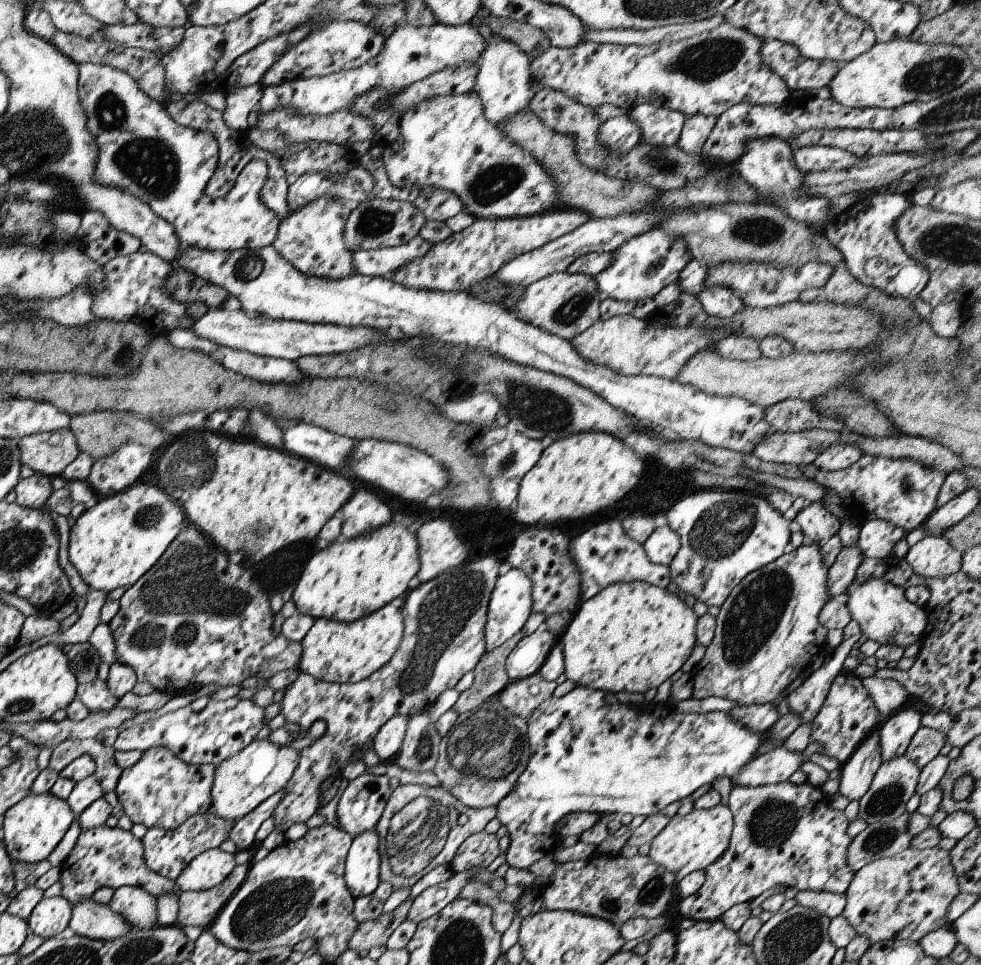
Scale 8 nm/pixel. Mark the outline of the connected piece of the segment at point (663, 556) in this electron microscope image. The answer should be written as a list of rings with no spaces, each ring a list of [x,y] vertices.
[[[662,526],[656,528],[652,535],[643,543],[648,559],[660,566],[669,566],[676,557],[681,546],[678,534],[669,528]]]

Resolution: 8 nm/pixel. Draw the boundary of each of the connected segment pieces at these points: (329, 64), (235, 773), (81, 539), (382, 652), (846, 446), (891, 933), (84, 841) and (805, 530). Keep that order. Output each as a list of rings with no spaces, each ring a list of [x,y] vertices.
[[[330,21],[311,31],[305,40],[291,47],[271,67],[260,80],[264,87],[278,85],[290,79],[324,77],[342,70],[351,70],[363,66],[375,58],[384,47],[388,36],[379,26],[363,24],[359,21]]]
[[[255,739],[244,750],[222,762],[214,770],[211,790],[215,815],[222,820],[238,821],[255,810],[258,804],[262,804],[272,794],[283,790],[298,767],[300,759],[298,754],[299,752],[290,746],[272,744],[267,739]]]
[[[139,482],[123,492],[102,498],[96,506],[82,513],[70,530],[69,560],[91,589],[110,593],[117,588],[130,588],[160,560],[187,523],[186,514],[176,500],[158,486]]]
[[[394,600],[356,622],[318,618],[300,642],[302,655],[298,670],[330,683],[358,683],[369,678],[392,659],[400,646],[405,628],[400,604],[402,600]]]
[[[840,440],[827,447],[812,465],[820,467],[824,471],[836,471],[846,469],[855,464],[865,453],[858,445],[852,443],[840,443]]]
[[[909,847],[895,856],[870,862],[855,872],[854,879],[845,893],[847,906],[841,916],[850,922],[857,935],[868,937],[871,944],[891,939],[919,942],[926,934],[948,925],[946,922],[948,906],[959,893],[959,881],[949,852],[938,847],[925,850]]]
[[[104,825],[100,828],[92,828],[92,830],[82,830],[72,853],[59,867],[62,872],[60,882],[63,886],[61,896],[71,904],[89,900],[104,886],[114,890],[125,885],[140,886],[142,890],[146,890],[155,898],[164,896],[164,894],[166,896],[176,894],[177,897],[182,894],[182,890],[174,880],[162,877],[146,866],[141,840],[136,840],[130,831],[117,827],[108,828]]]
[[[809,502],[795,518],[807,543],[821,546],[840,529],[841,521],[820,502]]]

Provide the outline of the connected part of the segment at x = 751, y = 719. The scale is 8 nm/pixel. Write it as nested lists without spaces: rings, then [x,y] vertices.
[[[771,703],[762,705],[742,705],[728,711],[730,715],[736,718],[737,722],[758,731],[767,733],[772,729],[781,718],[777,706]]]

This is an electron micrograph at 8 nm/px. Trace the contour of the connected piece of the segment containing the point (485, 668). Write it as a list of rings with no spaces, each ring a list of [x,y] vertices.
[[[524,630],[512,636],[510,640],[506,640],[496,650],[482,654],[482,658],[473,670],[474,684],[460,694],[460,698],[453,706],[458,714],[464,714],[478,708],[488,698],[497,696],[511,682],[508,679],[504,663],[522,638],[525,638]]]

